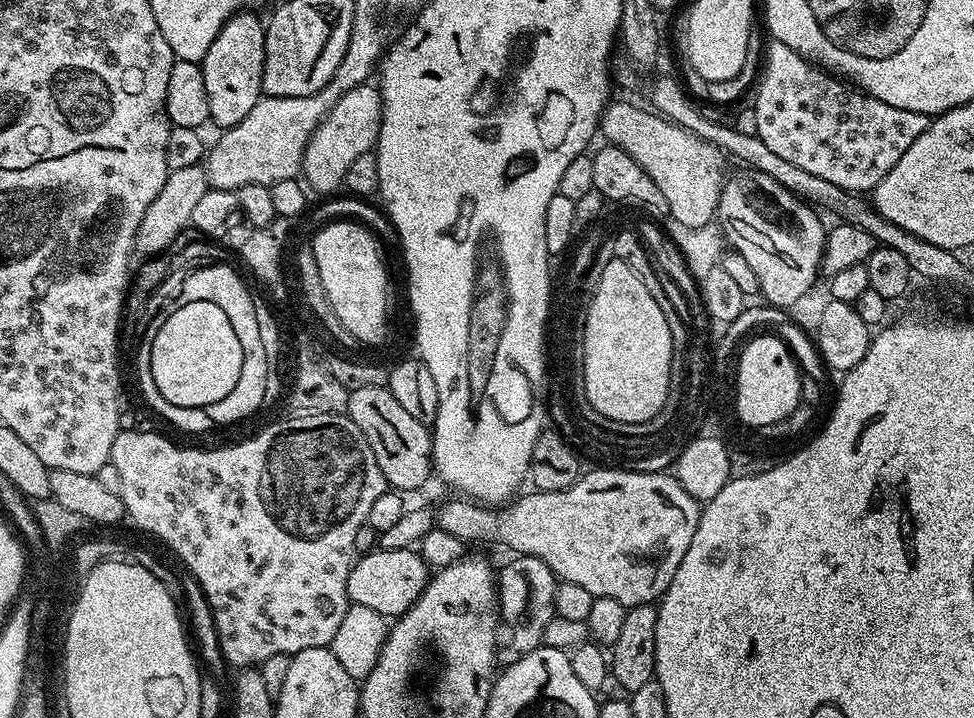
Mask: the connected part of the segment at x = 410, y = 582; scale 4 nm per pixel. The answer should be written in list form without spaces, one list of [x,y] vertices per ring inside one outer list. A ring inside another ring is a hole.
[[[380,548],[361,555],[353,563],[348,579],[348,598],[351,603],[370,606],[386,618],[400,616],[412,605],[430,579],[430,569],[424,563],[419,551],[412,548],[386,550]]]

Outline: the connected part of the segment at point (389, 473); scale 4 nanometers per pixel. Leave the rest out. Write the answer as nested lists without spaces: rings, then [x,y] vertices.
[[[362,386],[362,390],[348,393],[346,415],[362,430],[370,450],[374,450],[374,462],[386,478],[389,489],[409,494],[420,488],[434,472],[432,463],[432,433],[429,425],[414,418],[398,403],[398,398],[388,387]]]

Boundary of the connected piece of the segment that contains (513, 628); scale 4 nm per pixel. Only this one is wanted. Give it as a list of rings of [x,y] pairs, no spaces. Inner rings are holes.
[[[517,555],[516,560],[512,560],[504,569],[499,569],[496,578],[496,595],[498,597],[498,616],[502,621],[502,648],[509,652],[509,657],[524,656],[528,652],[533,652],[541,647],[544,627],[554,615],[554,590],[558,583],[558,578],[542,562],[542,558],[533,556]]]

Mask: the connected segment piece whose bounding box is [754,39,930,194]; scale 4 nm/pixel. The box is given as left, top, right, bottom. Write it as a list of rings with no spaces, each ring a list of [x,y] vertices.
[[[773,39],[767,41],[766,51],[762,56],[762,75],[755,85],[755,92],[757,136],[762,142],[791,165],[857,194],[868,194],[875,190],[878,182],[882,182],[882,178],[886,178],[886,174],[890,174],[890,170],[898,166],[898,158],[902,158],[902,154],[910,150],[918,134],[922,134],[922,130],[926,130],[930,123],[926,114],[890,106],[863,90],[857,90],[843,79],[829,74],[811,60],[805,60],[794,50],[790,50],[786,42]]]

